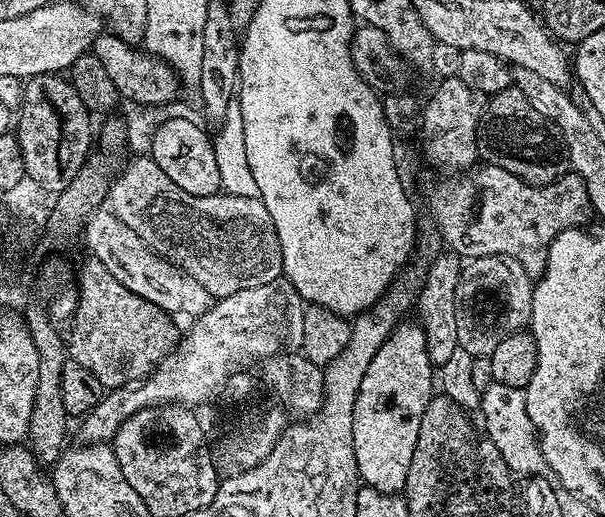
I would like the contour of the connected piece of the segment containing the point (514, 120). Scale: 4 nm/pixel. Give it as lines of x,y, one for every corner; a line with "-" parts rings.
515,86
488,97
481,114
481,122
477,126
477,154
485,164
499,166
507,170
507,174
515,174
515,178
538,186
558,180
569,168
569,151
565,149
561,131
550,120
543,118
543,114
539,114
535,106
531,106
527,94
523,94
523,90

